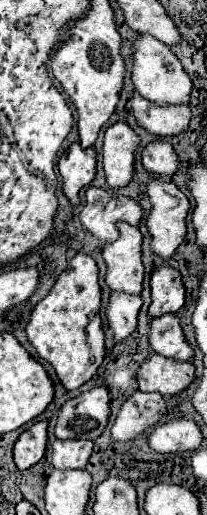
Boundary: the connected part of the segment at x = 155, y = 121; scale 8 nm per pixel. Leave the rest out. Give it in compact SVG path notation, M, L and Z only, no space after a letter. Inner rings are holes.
M137 93L133 95L131 105L137 117L137 123L153 135L159 135L159 137L179 135L189 127L189 119L191 119L189 105L161 107L157 103L155 105L149 103L149 99Z

